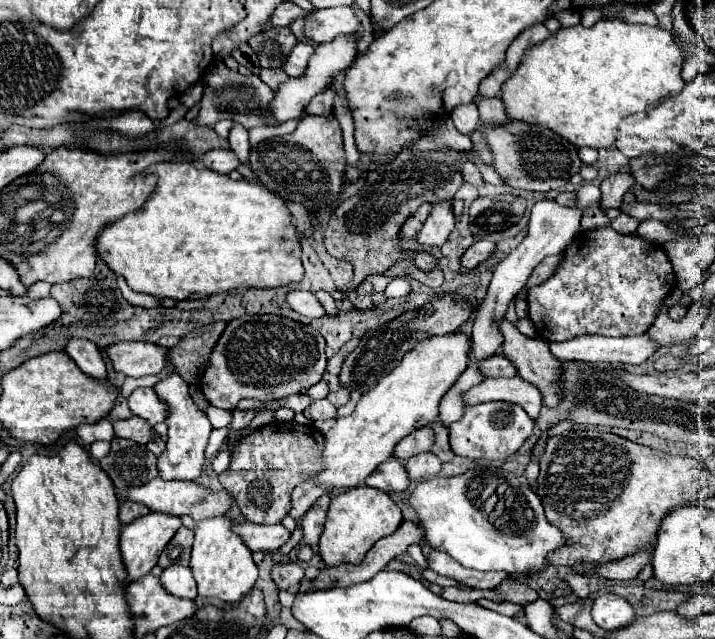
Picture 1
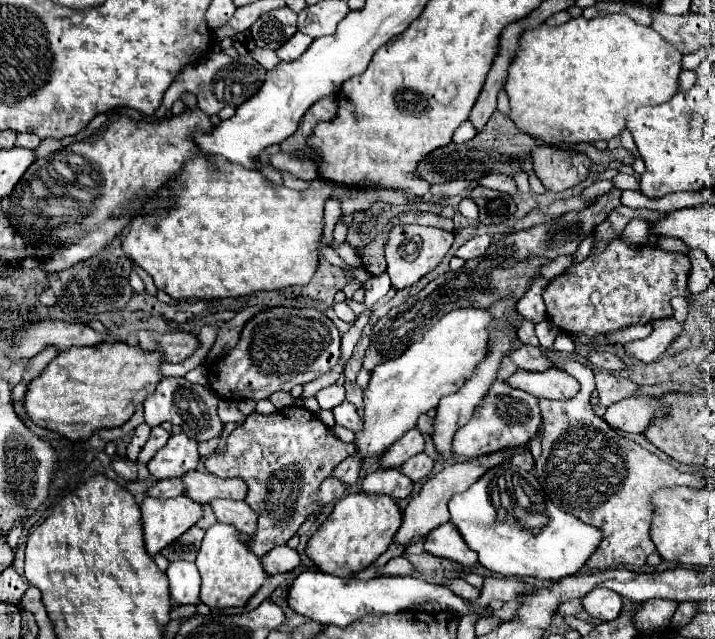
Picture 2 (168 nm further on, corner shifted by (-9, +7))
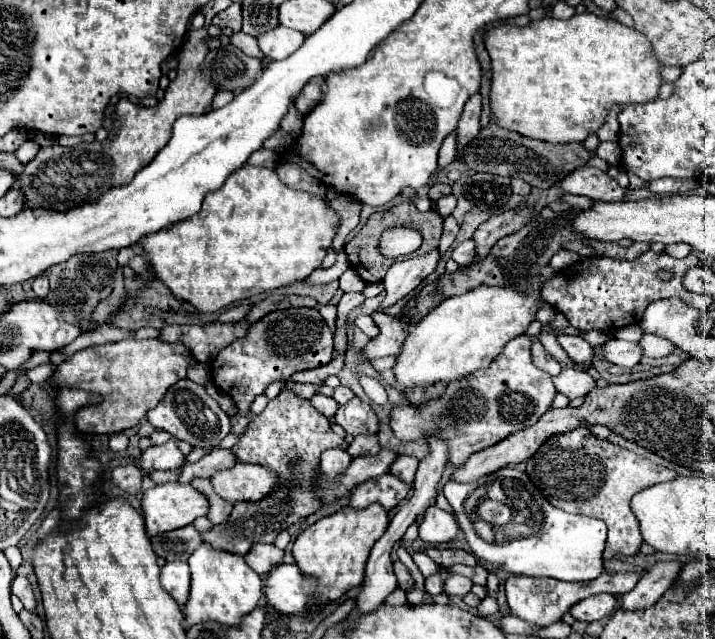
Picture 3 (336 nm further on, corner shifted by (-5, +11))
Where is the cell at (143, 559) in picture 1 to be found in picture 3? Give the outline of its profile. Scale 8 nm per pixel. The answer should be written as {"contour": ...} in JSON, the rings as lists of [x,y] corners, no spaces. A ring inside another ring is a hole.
{"contour":[[[164,483],[164,485],[156,485],[152,489],[148,489],[142,497],[142,515],[144,515],[144,523],[146,523],[146,533],[150,537],[172,531],[172,529],[180,529],[186,527],[188,523],[192,523],[196,517],[202,517],[208,513],[208,501],[202,493],[198,493],[192,485],[182,485],[182,483]]]}

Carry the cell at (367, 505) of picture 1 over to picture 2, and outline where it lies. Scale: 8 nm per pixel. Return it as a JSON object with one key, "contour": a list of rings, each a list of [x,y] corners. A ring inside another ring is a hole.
{"contour":[[[364,491],[350,493],[334,505],[328,519],[308,541],[306,553],[312,557],[320,571],[348,579],[354,571],[372,565],[372,561],[376,561],[376,557],[380,557],[390,547],[400,523],[402,513],[392,497],[372,495]]]}

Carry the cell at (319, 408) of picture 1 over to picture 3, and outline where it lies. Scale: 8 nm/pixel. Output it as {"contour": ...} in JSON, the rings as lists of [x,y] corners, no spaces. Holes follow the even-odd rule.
{"contour":[[[354,397],[350,403],[342,405],[336,413],[338,425],[346,429],[350,435],[374,435],[378,433],[378,417],[372,411],[372,407],[358,397]]]}

